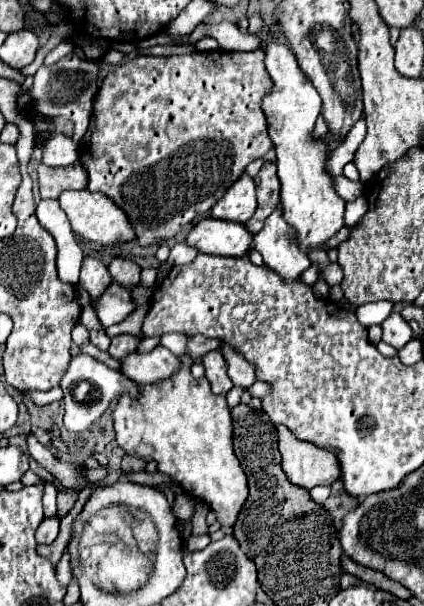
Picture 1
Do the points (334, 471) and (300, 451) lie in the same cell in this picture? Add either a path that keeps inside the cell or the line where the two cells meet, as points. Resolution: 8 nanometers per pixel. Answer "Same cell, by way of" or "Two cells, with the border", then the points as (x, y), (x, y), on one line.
Same cell, by way of (326, 466)

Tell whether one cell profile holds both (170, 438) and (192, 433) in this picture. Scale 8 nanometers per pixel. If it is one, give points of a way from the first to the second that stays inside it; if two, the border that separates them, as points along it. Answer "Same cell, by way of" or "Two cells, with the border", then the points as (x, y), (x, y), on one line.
Same cell, by way of (181, 437)

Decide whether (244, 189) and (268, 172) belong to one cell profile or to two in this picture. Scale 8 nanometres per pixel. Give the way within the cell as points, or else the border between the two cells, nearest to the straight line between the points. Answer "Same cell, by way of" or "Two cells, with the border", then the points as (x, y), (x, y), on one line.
Two cells, with the border (245, 224), (246, 221), (248, 221), (248, 219), (252, 218), (252, 215), (254, 215), (257, 209), (257, 191), (254, 179)

